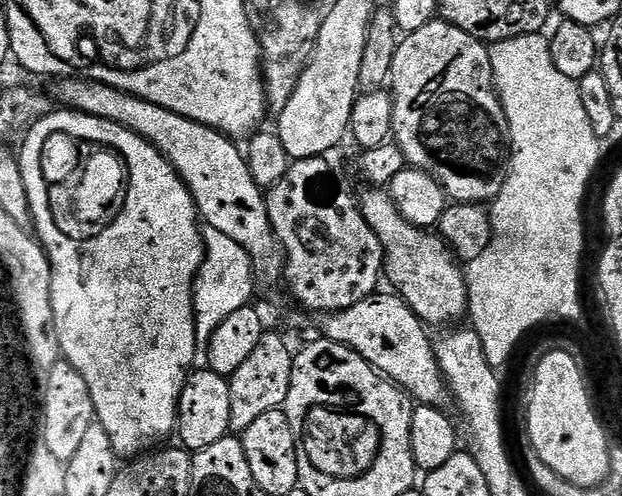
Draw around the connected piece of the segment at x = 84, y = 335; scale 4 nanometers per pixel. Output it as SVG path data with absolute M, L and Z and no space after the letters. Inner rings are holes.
M54 109L48 115L43 115L25 132L26 140L22 143L22 151L18 155L20 173L24 177L24 189L28 189L28 205L30 206L30 216L34 218L34 231L39 243L46 251L46 256L50 258L52 273L52 317L56 321L56 337L62 350L61 358L67 363L71 363L78 372L84 377L84 385L88 385L96 422L108 433L108 441L112 445L115 456L123 460L130 461L135 457L141 457L151 450L166 434L175 430L178 421L178 398L182 392L182 387L186 384L187 375L191 374L194 367L194 354L197 352L196 325L194 324L194 280L198 278L198 271L201 268L204 254L203 228L200 226L200 216L198 206L194 204L192 193L184 185L184 181L176 173L176 169L155 147L144 137L124 129L124 125L116 125L112 121L104 121L100 117L85 115L82 111L73 109ZM50 131L71 131L74 135L82 135L85 139L102 139L105 143L114 143L114 147L122 147L122 152L126 154L126 159L130 159L130 172L134 175L134 183L130 183L130 203L126 203L126 211L122 214L122 219L102 235L95 243L70 243L54 228L54 223L50 223L50 211L46 211L46 187L42 187L42 175L38 175L38 147L42 147L42 139L50 135Z

